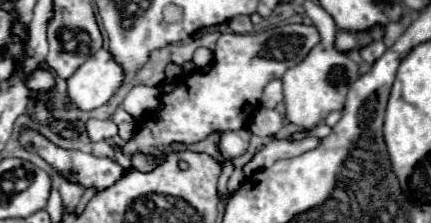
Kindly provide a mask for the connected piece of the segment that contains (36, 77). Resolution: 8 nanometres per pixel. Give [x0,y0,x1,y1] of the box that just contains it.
[27,68,55,96]

